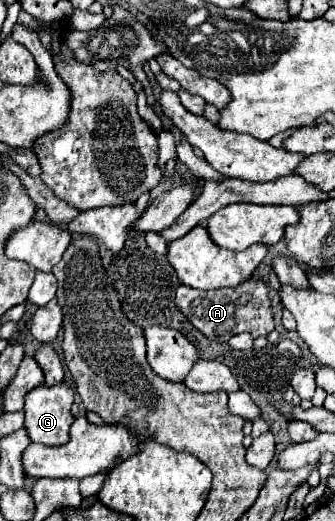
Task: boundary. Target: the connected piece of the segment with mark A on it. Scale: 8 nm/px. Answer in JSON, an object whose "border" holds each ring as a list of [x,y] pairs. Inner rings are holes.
{"border":[[[247,279],[233,289],[217,289],[217,291],[199,291],[193,287],[181,285],[175,295],[175,305],[179,311],[211,341],[227,343],[237,333],[251,333],[253,337],[269,335],[275,329],[269,289],[261,279]]]}

